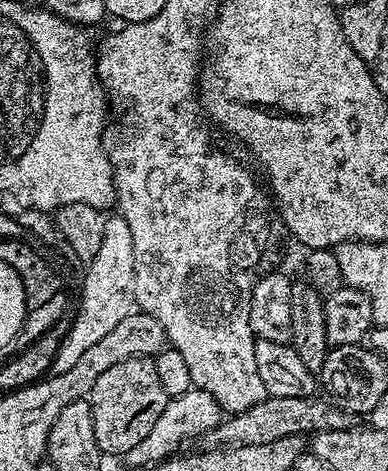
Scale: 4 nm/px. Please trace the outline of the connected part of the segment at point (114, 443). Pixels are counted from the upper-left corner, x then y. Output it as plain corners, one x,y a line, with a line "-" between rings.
148,357
124,359
124,363
116,363
116,367
108,367
100,379
90,388
88,394
92,411
92,431
96,431
96,443
103,454
118,453
125,455
156,427
156,419
160,419
160,411
164,411
167,395
164,383
160,383
160,375
156,375
153,360

